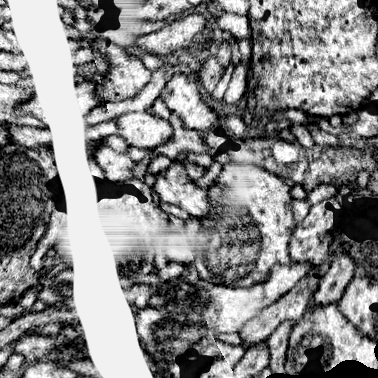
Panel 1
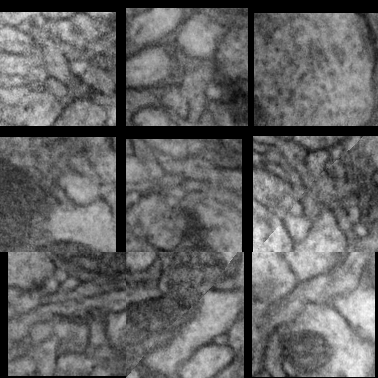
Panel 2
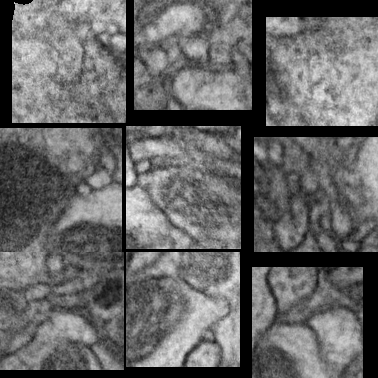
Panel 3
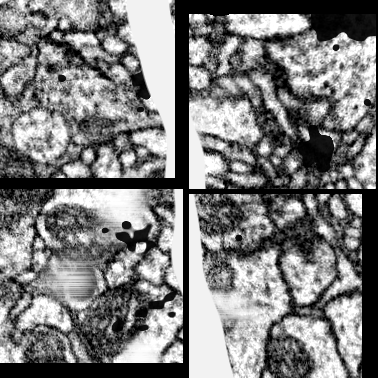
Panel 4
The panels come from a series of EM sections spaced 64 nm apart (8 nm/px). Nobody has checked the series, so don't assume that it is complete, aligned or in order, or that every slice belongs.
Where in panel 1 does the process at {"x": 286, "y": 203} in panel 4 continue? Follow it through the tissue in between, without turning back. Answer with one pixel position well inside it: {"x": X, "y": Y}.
{"x": 300, "y": 209}

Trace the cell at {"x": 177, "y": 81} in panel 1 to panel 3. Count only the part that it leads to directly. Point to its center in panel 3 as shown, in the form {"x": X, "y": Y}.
{"x": 224, "y": 92}

